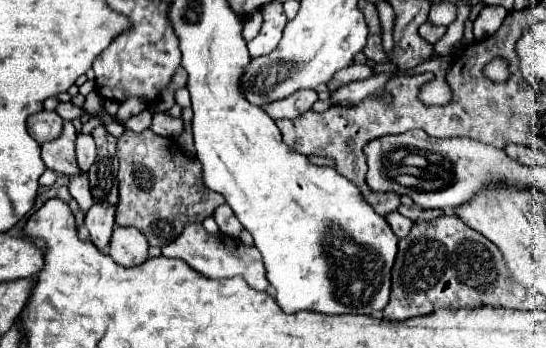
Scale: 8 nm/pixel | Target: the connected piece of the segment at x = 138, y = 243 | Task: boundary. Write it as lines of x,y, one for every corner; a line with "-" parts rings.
114,227
110,245
108,245
108,255
124,265
124,267
136,267
148,261
148,241
140,231
132,227

